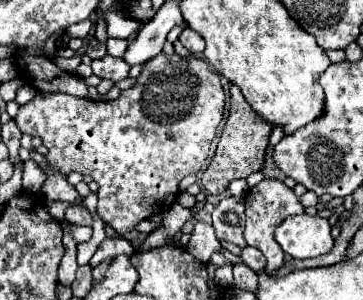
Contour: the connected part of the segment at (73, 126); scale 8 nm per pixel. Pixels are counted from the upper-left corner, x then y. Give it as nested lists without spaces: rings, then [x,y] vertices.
[[[160,53],[144,63],[134,87],[124,89],[114,101],[92,101],[66,93],[36,93],[30,103],[20,107],[16,123],[22,133],[38,135],[48,147],[44,173],[58,171],[68,175],[76,171],[90,175],[98,183],[98,215],[122,235],[160,211],[160,207],[168,209],[176,201],[180,179],[202,169],[222,113],[224,91],[220,77],[204,59]]]

